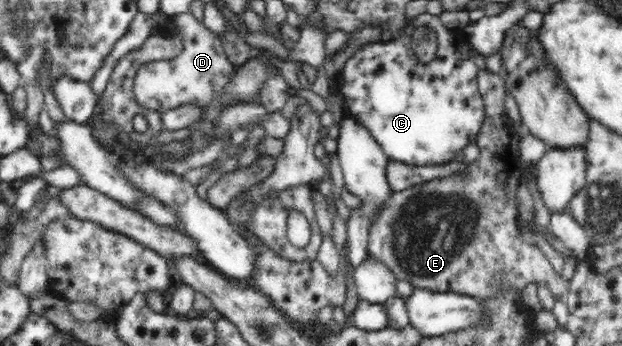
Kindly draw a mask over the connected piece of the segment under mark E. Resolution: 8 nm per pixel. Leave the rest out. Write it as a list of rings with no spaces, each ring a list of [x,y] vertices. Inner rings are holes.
[[[488,68],[481,69],[478,72],[478,89],[487,112],[487,120],[484,120],[477,135],[481,156],[477,158],[477,162],[467,164],[468,171],[465,176],[449,176],[416,184],[401,192],[395,191],[372,220],[367,246],[368,257],[365,260],[377,260],[380,264],[385,264],[395,278],[410,282],[415,289],[487,299],[493,296],[493,293],[505,292],[504,284],[523,289],[529,282],[536,282],[549,287],[556,301],[563,300],[569,282],[553,270],[549,260],[537,246],[533,247],[519,238],[515,192],[523,178],[509,176],[509,172],[517,170],[519,166],[517,144],[523,132],[505,116],[504,80],[499,73],[493,73]]]

